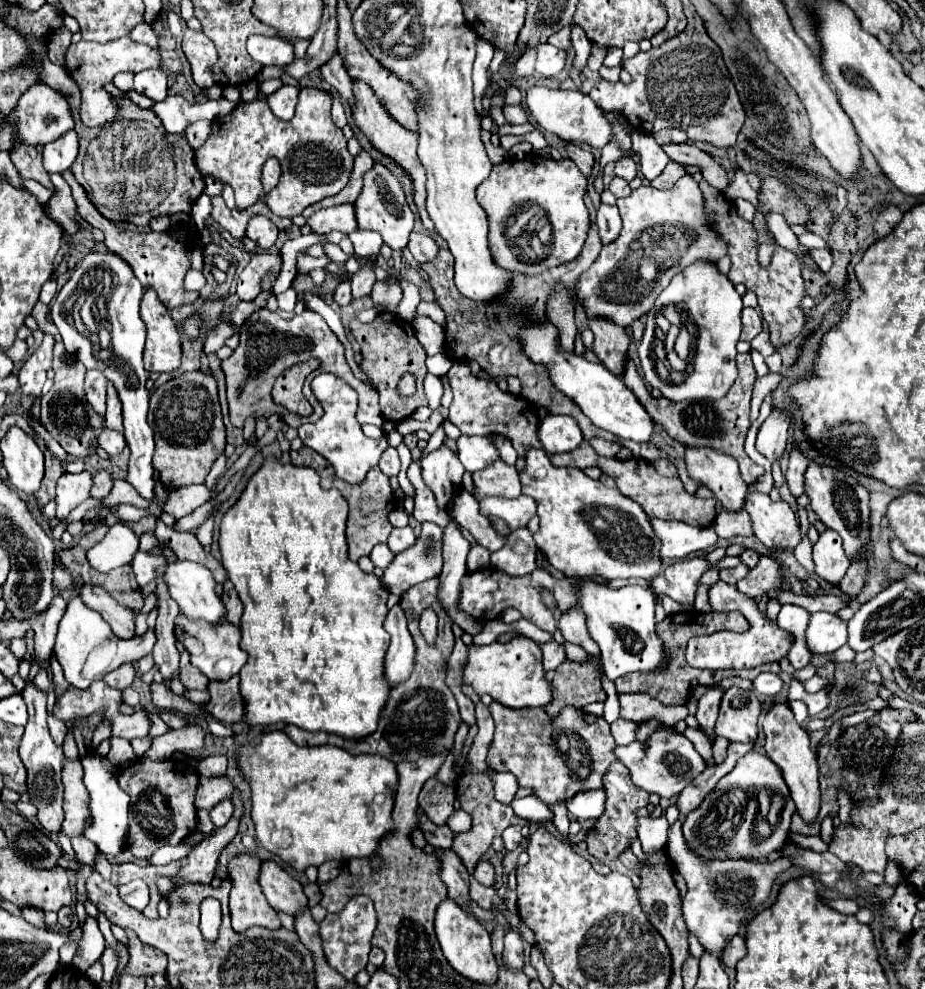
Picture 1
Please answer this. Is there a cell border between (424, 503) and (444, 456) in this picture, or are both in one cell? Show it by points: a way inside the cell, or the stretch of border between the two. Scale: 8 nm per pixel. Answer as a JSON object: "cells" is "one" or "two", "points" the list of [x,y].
{"cells":"two","points":[[420,462],[423,481],[434,493],[437,507],[441,511],[448,511]]}

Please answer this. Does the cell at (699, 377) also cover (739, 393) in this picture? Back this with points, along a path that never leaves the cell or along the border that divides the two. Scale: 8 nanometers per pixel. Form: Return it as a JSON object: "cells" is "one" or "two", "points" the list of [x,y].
{"cells":"two","points":[[685,401],[693,403],[693,401],[703,401],[703,399],[721,400],[737,378],[738,369],[736,362]]}

